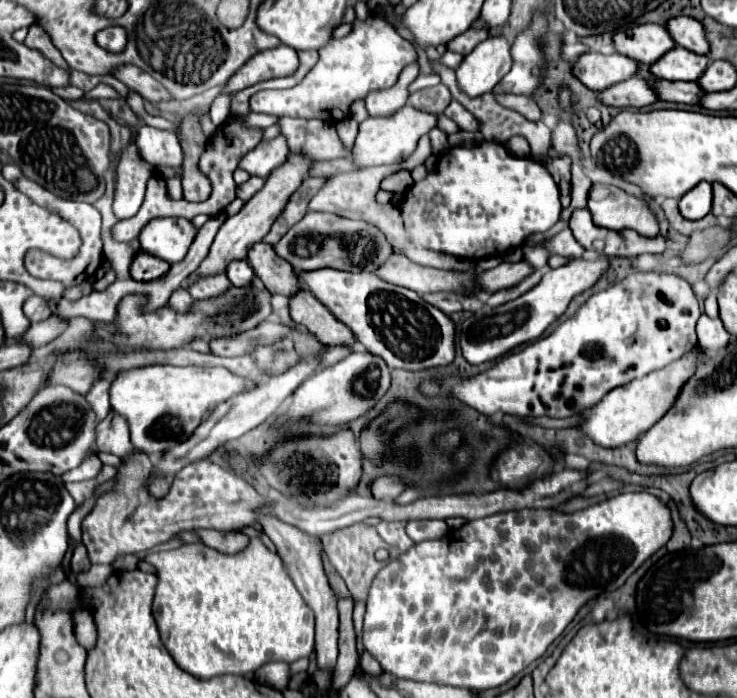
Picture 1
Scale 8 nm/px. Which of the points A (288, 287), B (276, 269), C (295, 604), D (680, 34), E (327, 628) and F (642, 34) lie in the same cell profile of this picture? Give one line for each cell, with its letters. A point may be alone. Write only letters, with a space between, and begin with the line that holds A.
A B
C
D
E
F

